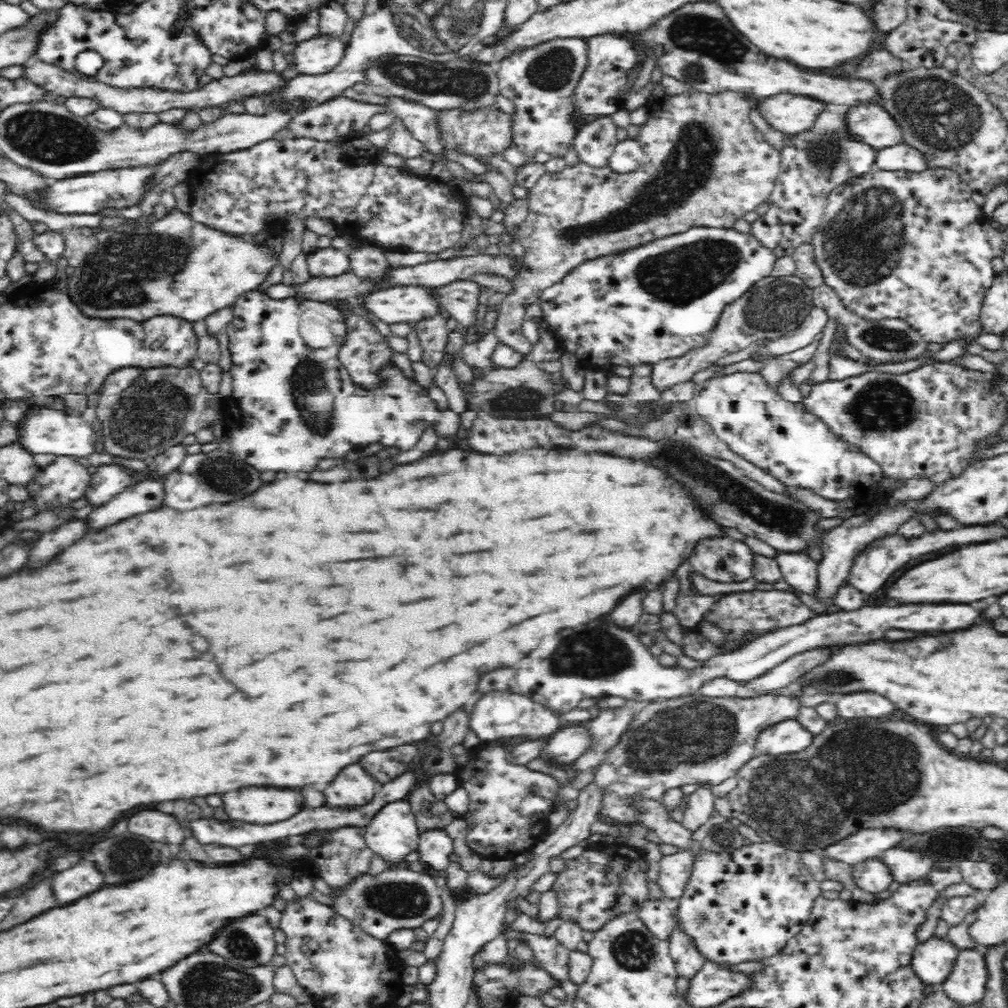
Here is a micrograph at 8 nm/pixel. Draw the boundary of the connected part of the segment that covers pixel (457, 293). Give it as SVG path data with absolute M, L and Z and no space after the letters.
M456 281L433 288L431 297L465 328L475 331L481 287L474 281Z

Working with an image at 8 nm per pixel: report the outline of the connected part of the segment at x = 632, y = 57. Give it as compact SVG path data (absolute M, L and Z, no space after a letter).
M608 33L590 37L587 41L587 61L581 77L571 92L571 103L578 114L613 115L622 108L631 88L627 83L627 73L638 64L638 55L629 39L619 34Z

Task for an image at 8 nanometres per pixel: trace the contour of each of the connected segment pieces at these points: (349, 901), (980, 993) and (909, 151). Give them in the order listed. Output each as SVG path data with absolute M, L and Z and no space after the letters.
M400 861L396 868L388 868L380 874L360 874L352 882L340 889L332 889L328 898L332 900L331 909L336 914L346 917L358 930L368 933L370 936L386 940L388 934L397 928L418 928L427 920L441 918L442 898L436 886L434 878L425 872L410 870L408 861Z
M959 950L950 976L942 982L939 989L946 991L948 997L962 1006L982 1001L988 984L988 965L985 952L976 950Z
M900 143L877 150L874 159L874 168L878 170L903 170L916 172L927 168L923 156L911 146Z

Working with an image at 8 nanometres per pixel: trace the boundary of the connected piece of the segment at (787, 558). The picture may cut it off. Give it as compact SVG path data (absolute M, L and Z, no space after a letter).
M776 549L775 561L781 570L781 578L798 591L812 595L817 583L817 563L804 549L780 551Z

